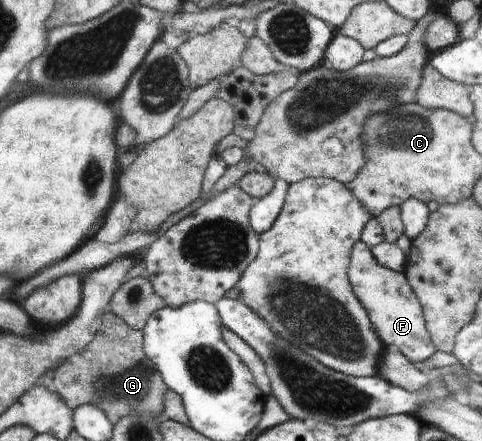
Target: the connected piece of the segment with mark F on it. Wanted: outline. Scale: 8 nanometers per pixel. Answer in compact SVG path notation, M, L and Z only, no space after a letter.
M361 240L353 247L348 276L351 278L356 296L368 310L376 332L380 333L381 340L385 340L387 346L398 349L414 364L423 362L436 352L435 343L428 332L424 308L404 272L385 268L376 260L371 247Z

